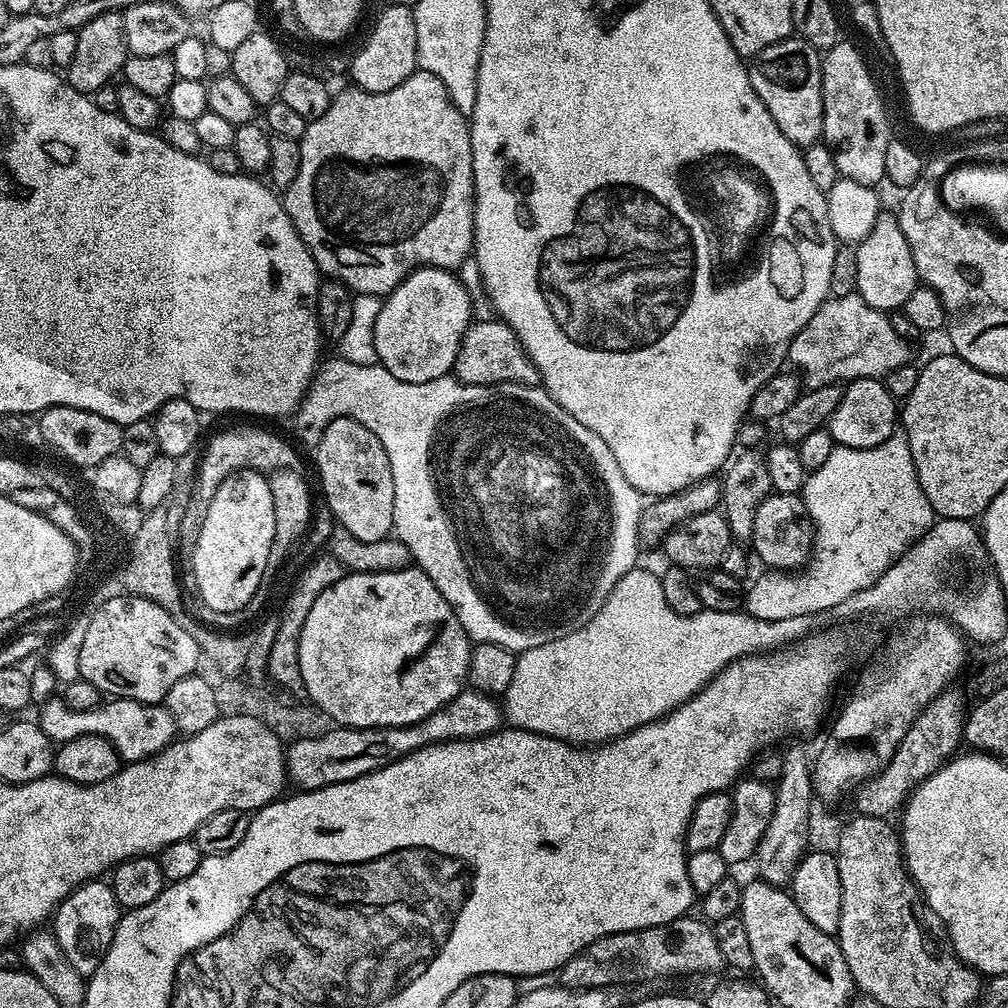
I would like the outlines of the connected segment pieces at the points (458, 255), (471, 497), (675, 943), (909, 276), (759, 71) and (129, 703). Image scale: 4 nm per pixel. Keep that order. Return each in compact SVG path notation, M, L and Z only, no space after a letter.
M419 70L412 72L406 82L385 92L364 92L361 88L348 86L345 92L336 92L330 106L322 118L308 121L308 129L300 139L300 165L298 178L286 189L282 196L284 208L296 227L302 242L310 250L317 268L325 277L340 280L353 293L374 295L381 298L398 287L411 272L418 268L459 269L463 260L469 259L474 248L476 226L476 183L472 165L472 134L465 113L459 112L446 90L442 78Z
M334 358L328 365L326 364L313 376L308 393L304 395L294 413L297 438L308 446L315 446L322 438L326 426L330 426L330 422L349 416L362 422L362 426L366 426L366 430L370 430L378 438L378 442L382 442L390 458L390 470L394 474L392 527L395 539L409 548L415 567L421 568L430 578L430 582L438 586L438 590L444 595L446 602L450 602L456 617L460 619L469 637L476 644L497 644L519 654L574 634L599 614L614 586L629 570L637 567L636 551L641 551L642 548L640 543L642 493L634 486L630 486L630 482L626 482L610 446L606 446L606 442L602 442L602 438L598 438L598 434L594 434L592 428L582 426L582 422L571 416L557 400L553 400L543 387L522 384L503 386L461 384L455 378L415 384L394 378L394 374L381 368L379 363L355 365L354 362Z
M688 919L674 920L660 928L644 928L640 932L619 932L614 936L607 936L580 952L559 969L559 983L573 990L608 990L616 986L612 984L660 984L663 980L680 980L683 976L708 976L711 972L725 971L726 965L722 950L718 950L715 931L703 919Z
M880 214L870 234L854 248L858 262L858 282L856 292L871 308L891 314L903 309L906 298L914 294L918 286L914 254L910 250L910 242L906 242L906 234L902 234L900 221L895 215Z
M789 38L766 46L766 50L751 57L747 65L752 89L770 110L770 118L786 134L786 138L803 150L821 143L824 135L824 86L822 56L816 47L803 38Z
M53 698L39 705L38 712L40 729L53 742L63 742L86 734L98 734L112 742L121 761L124 762L147 760L156 752L167 748L178 736L176 723L167 708L160 704L140 704L137 700L112 698L94 710L72 712L70 706L64 704L63 699Z

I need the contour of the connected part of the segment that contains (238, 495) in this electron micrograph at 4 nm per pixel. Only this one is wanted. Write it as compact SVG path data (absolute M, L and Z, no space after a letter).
M233 472L218 486L210 510L206 510L206 522L202 522L202 534L198 534L198 546L194 546L190 575L196 579L201 602L212 612L242 611L255 598L264 571L269 571L268 559L274 542L274 498L268 481L269 477L262 472Z

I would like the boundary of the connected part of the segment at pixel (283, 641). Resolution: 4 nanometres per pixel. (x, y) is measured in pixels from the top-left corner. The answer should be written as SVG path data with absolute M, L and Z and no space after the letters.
M320 554L310 560L298 573L299 576L286 600L286 609L280 612L279 628L276 640L270 648L270 658L268 658L268 675L274 683L292 692L295 699L302 700L307 697L305 682L301 674L301 666L298 662L298 646L300 645L302 626L305 625L306 617L310 614L310 609L317 601L318 594L328 589L336 581L340 581L346 574L342 563L331 554Z

